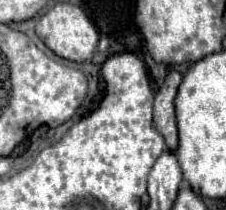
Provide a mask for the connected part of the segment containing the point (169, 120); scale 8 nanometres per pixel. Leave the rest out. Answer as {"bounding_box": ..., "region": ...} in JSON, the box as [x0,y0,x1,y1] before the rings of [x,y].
{"bounding_box":[154,69,182,151],"region":[[[170,69],[166,75],[164,85],[156,93],[154,99],[154,125],[164,135],[166,147],[172,147],[172,151],[178,145],[178,129],[176,129],[176,109],[174,109],[174,97],[178,93],[178,85],[182,81],[182,71]]]}

